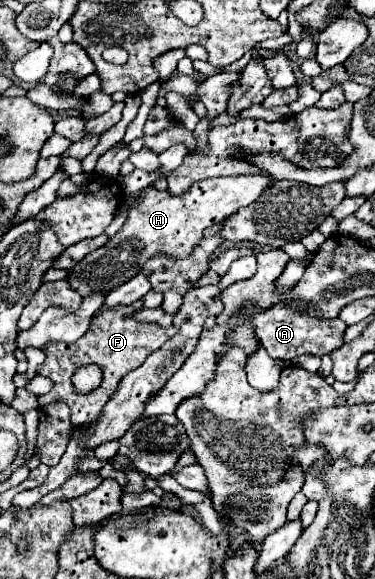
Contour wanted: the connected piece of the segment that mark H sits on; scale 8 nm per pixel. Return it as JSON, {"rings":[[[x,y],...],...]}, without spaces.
{"rings":[[[260,174],[256,176],[230,176],[230,178],[206,178],[194,182],[186,194],[174,196],[168,190],[160,192],[156,188],[144,188],[140,198],[128,210],[128,218],[124,226],[108,238],[108,242],[88,254],[82,262],[78,262],[70,270],[68,282],[78,290],[80,296],[90,296],[102,290],[112,290],[122,282],[128,282],[138,274],[146,260],[154,254],[170,254],[176,258],[186,258],[190,250],[200,242],[202,232],[208,226],[224,222],[230,214],[254,202],[268,186],[270,178]]]}

